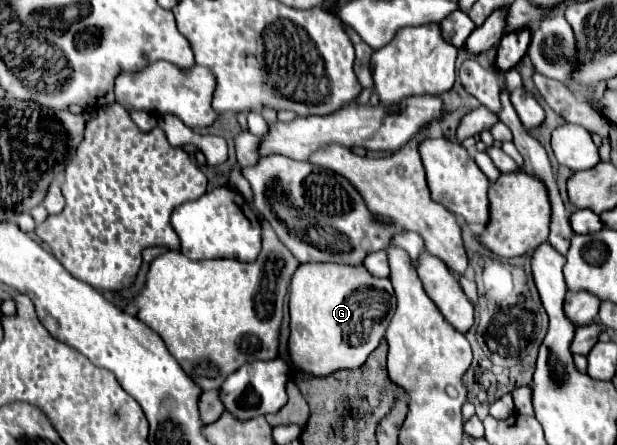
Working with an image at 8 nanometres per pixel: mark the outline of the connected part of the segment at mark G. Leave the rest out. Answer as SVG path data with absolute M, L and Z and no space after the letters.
M300 264L290 284L288 352L296 372L324 378L336 370L356 368L380 344L396 310L388 278L374 278L364 266Z

